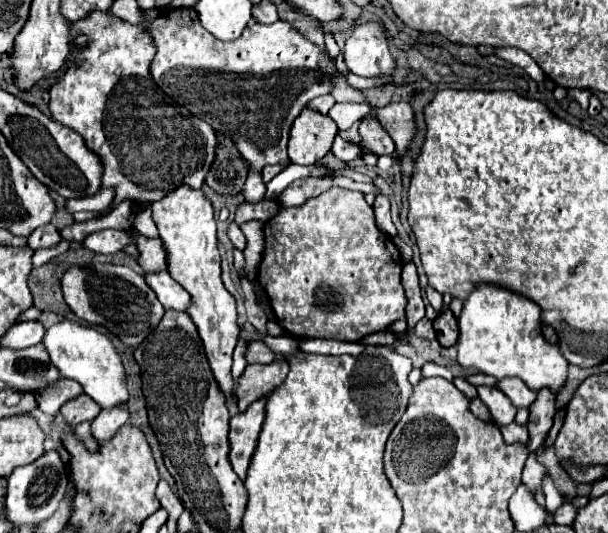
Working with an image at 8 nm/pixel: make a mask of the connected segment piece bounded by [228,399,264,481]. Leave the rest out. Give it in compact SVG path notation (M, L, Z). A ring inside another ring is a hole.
M264 399L252 403L244 413L230 419L230 463L244 481L264 421Z

